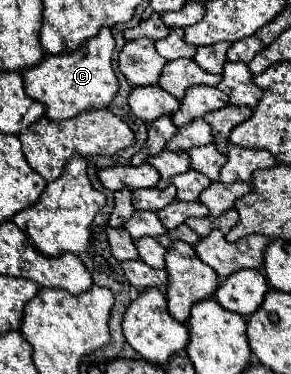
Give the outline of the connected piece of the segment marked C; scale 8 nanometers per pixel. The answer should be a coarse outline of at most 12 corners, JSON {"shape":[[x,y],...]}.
{"shape":[[102,27],[68,55],[22,71],[52,121],[104,109],[118,93]]}

